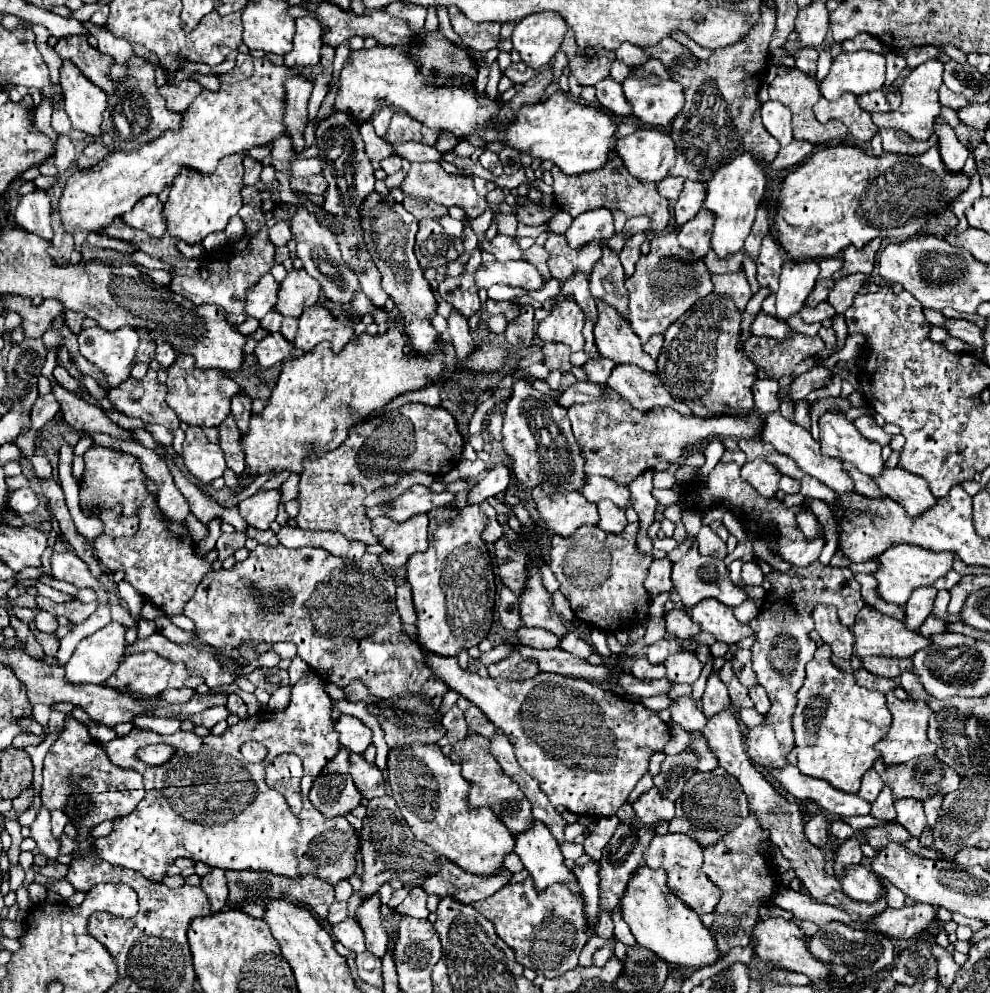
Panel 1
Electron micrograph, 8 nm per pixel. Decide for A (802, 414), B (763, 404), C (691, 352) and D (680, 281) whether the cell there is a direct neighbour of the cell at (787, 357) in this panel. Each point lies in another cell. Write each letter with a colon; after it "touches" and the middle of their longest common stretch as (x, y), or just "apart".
A: apart
B: touches (768, 378)
C: touches (753, 362)
D: apart

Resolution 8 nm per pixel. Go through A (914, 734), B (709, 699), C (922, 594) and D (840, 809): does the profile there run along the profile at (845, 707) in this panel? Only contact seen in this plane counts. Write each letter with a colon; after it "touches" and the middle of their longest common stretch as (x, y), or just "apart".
A: touches (888, 728)
B: apart
C: apart
D: touches (821, 779)

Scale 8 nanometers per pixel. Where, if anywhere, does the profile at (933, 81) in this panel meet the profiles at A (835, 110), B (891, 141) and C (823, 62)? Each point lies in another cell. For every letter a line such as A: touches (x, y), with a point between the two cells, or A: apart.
A: touches (873, 121)
B: touches (905, 133)
C: apart

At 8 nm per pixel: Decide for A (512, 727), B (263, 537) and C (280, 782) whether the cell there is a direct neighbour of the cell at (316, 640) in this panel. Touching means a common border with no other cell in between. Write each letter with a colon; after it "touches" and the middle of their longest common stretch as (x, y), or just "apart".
A: touches (434, 671)
B: touches (268, 545)
C: apart

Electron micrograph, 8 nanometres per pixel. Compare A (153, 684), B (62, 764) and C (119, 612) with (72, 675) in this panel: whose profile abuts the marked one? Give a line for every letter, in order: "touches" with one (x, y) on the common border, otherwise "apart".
A: touches (115, 669)
B: apart
C: touches (119, 622)

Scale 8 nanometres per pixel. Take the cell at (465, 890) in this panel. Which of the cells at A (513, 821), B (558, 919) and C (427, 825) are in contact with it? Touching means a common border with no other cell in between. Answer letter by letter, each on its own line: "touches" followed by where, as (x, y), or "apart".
A: apart
B: touches (491, 895)
C: touches (470, 872)

